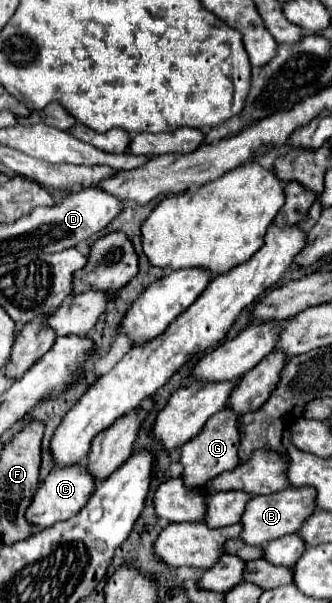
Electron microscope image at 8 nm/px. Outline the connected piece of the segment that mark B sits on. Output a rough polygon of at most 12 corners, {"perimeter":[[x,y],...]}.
{"perimeter":[[312,487],[254,497],[242,539],[266,545],[298,533],[314,513]]}

